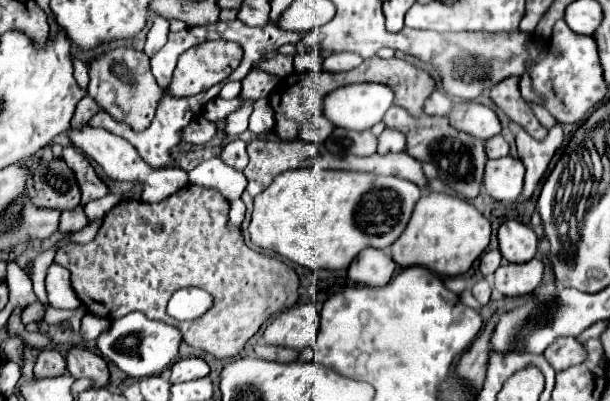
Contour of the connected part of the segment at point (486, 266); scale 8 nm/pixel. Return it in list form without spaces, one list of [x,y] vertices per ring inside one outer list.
[[[498,249],[496,251],[484,251],[480,257],[482,275],[492,275],[500,267],[500,263],[502,263],[502,255]]]

